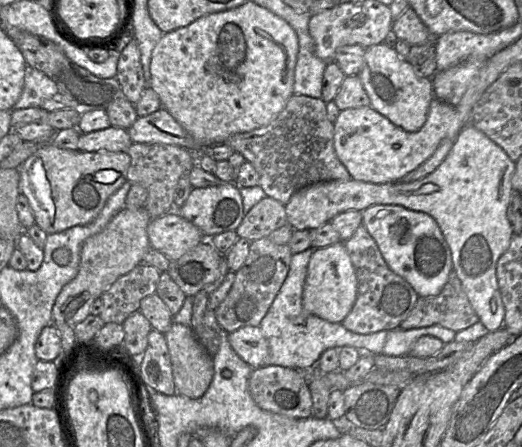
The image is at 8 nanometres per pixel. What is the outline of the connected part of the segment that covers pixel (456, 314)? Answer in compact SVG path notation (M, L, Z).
M452 270L438 295L418 297L415 306L399 328L408 330L439 325L457 333L478 321L460 279Z

